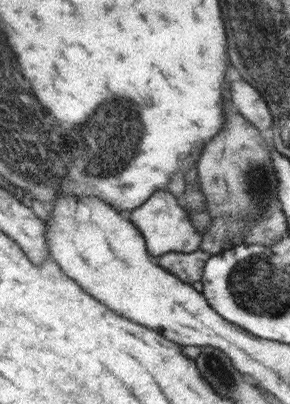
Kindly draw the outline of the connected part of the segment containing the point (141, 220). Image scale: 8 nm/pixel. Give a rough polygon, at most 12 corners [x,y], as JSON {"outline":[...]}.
{"outline":[[168,188],[127,214],[154,257],[199,249],[202,234]]}

